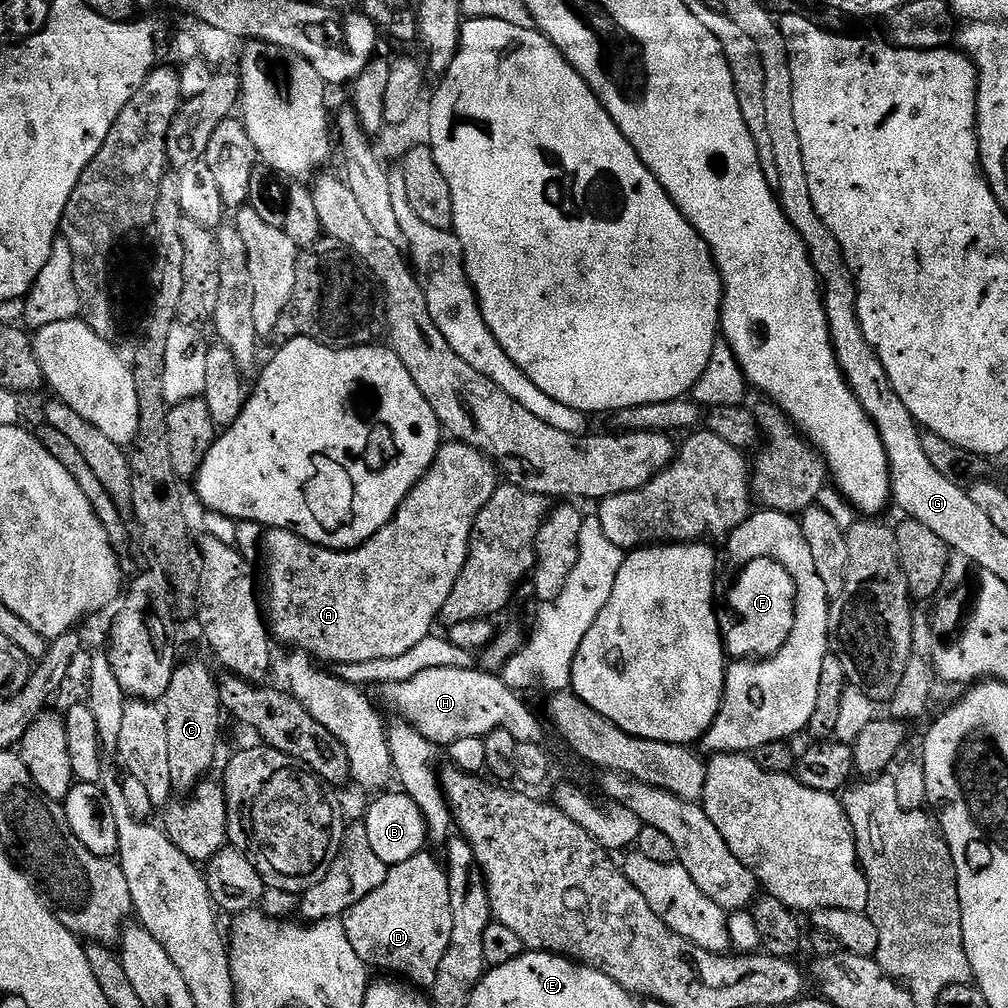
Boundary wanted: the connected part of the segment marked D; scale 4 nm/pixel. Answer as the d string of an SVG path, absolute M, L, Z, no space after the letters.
M419 852L414 858L395 865L389 871L386 882L382 882L374 894L366 894L366 898L353 906L342 920L346 938L350 946L354 946L354 954L358 954L363 964L372 970L381 968L384 971L381 973L395 974L424 990L431 989L438 978L438 966L442 966L442 958L446 958L446 950L450 946L450 930L454 930L448 874L445 865L441 861L439 864L430 852Z

